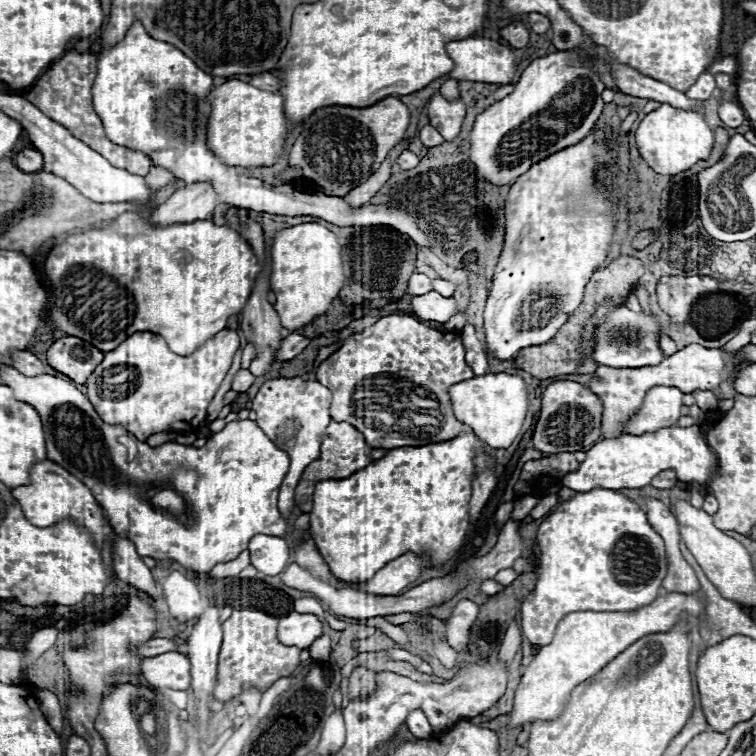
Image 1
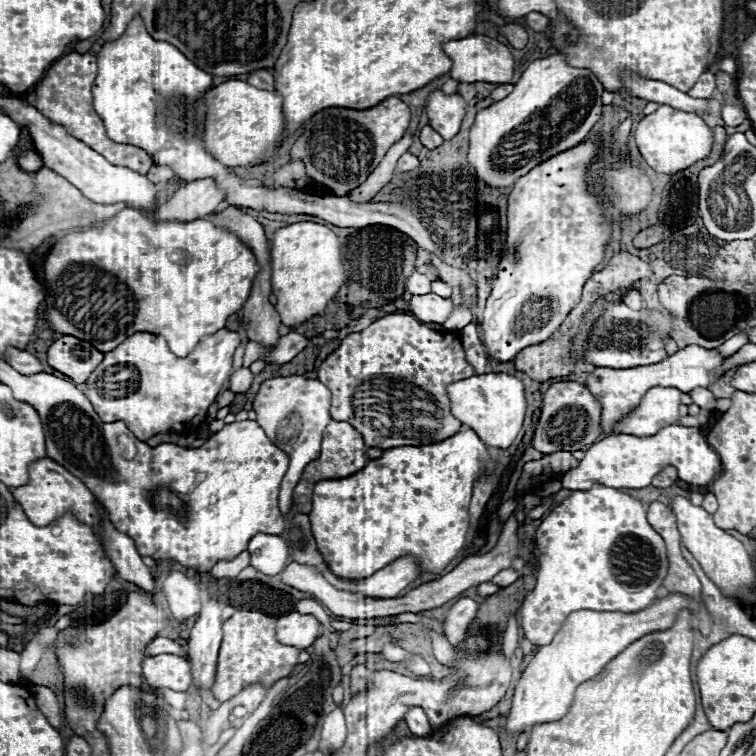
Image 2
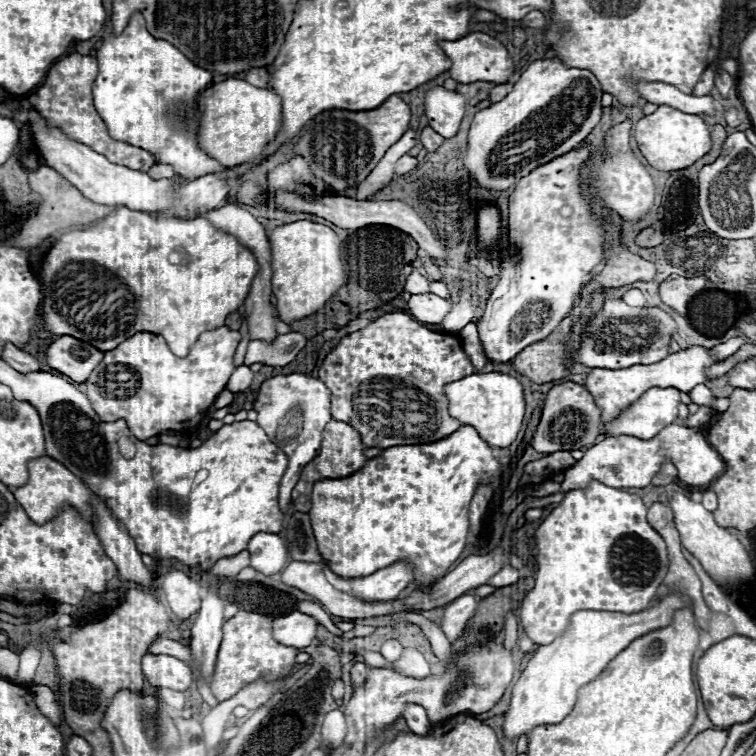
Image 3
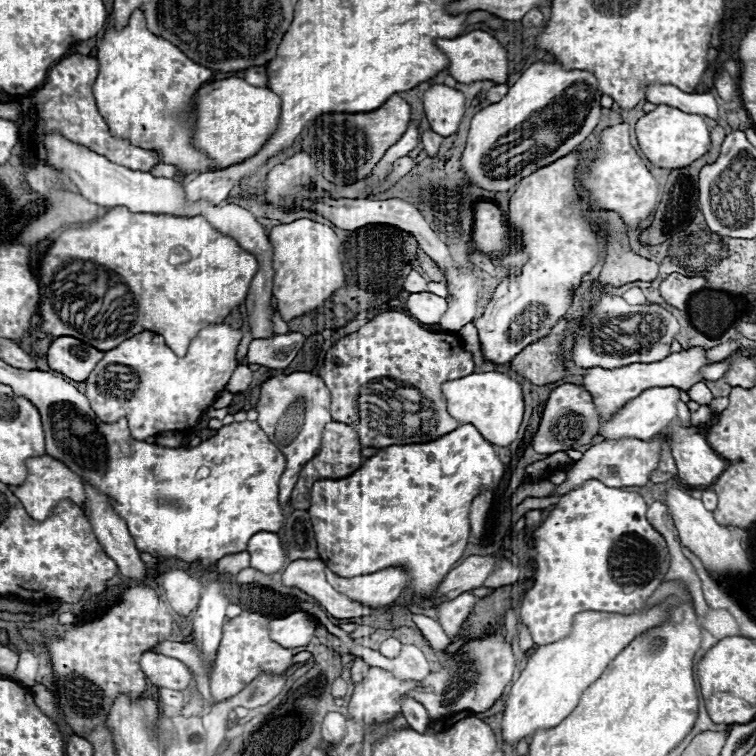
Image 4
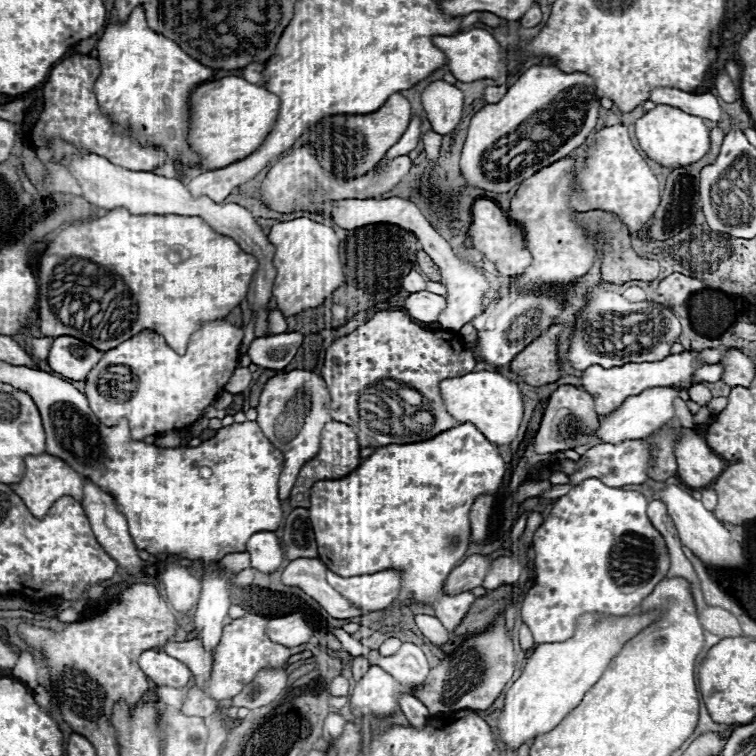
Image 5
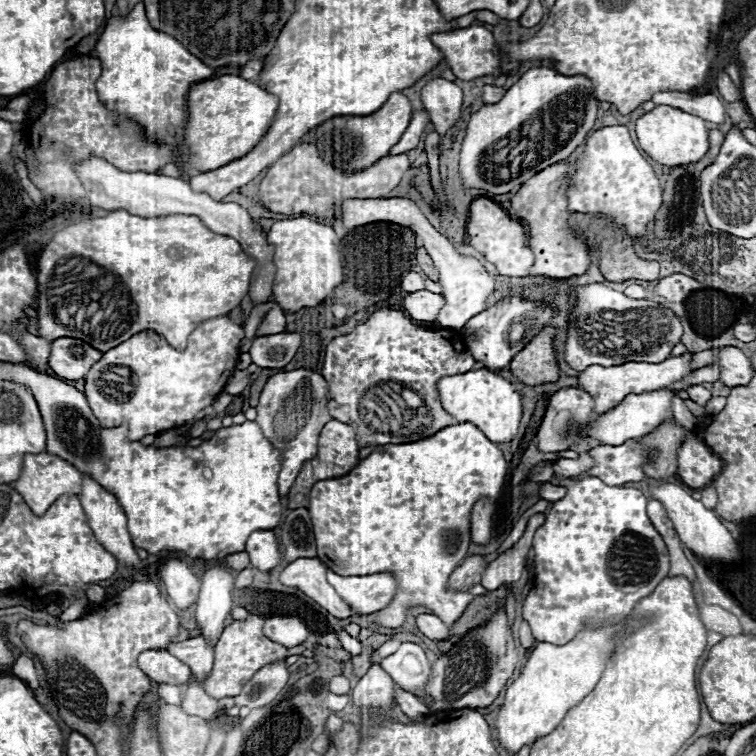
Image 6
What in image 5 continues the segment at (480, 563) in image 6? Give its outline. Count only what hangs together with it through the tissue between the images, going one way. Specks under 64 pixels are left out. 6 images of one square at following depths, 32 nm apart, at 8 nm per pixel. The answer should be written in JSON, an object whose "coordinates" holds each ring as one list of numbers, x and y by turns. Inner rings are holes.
{"coordinates":[[468,556,460,566,456,566,450,574,448,580,444,582,444,594,460,594,460,592,468,592,476,586,482,586,484,576,488,574,492,566,492,560,486,556]]}

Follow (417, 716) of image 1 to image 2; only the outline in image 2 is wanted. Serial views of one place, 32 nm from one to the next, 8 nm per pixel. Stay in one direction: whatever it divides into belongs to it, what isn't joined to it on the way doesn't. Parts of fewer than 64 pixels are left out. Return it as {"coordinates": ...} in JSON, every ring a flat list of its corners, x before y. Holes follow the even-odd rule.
{"coordinates":[[410,708,406,714,406,724,414,736,430,736,430,732,432,732,422,708]]}

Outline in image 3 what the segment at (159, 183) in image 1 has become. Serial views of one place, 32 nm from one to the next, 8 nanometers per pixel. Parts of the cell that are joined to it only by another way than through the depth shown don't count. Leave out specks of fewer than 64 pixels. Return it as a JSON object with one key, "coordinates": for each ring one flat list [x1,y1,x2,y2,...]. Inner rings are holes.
{"coordinates":[[154,164,148,172,154,180,160,180,160,178,174,178,174,170,168,166,168,164]]}

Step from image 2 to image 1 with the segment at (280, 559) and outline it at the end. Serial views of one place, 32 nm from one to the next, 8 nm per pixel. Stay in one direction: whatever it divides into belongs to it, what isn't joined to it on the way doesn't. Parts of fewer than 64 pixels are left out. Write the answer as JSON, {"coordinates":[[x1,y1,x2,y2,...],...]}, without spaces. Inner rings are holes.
{"coordinates":[[258,534,250,540,250,556,252,556,252,566,266,574,266,576,278,576,290,558,290,548,284,538,278,536,266,536]]}

